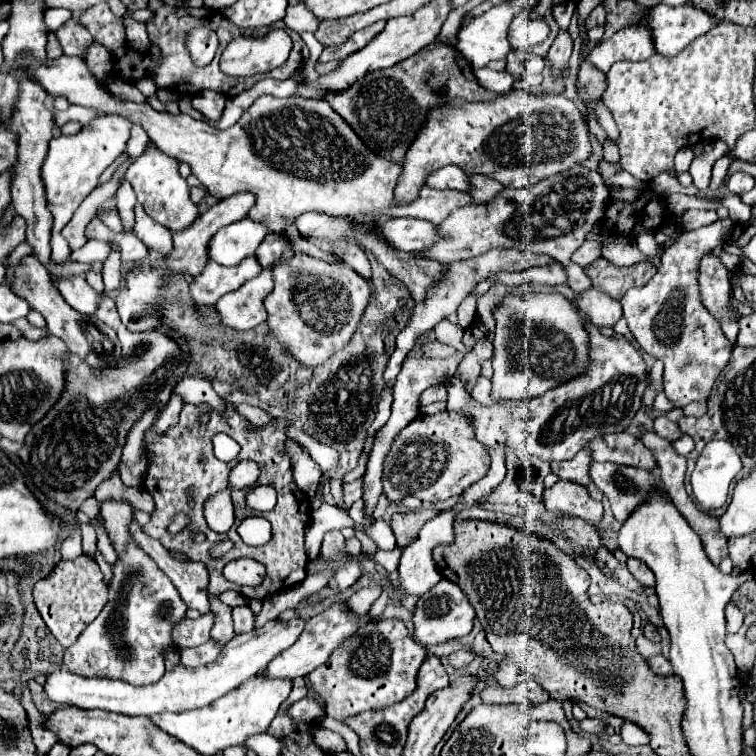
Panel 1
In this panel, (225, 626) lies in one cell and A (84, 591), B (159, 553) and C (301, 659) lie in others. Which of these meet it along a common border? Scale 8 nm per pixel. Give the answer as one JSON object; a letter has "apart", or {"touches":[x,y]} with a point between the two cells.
{"A":"apart","B":{"touches":[209,602]},"C":"apart"}

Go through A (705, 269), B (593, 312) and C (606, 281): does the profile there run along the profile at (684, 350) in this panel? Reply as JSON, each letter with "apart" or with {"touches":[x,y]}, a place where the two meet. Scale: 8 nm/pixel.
{"A":{"touches":[705,306]},"B":{"touches":[621,307]},"C":{"touches":[641,286]}}

